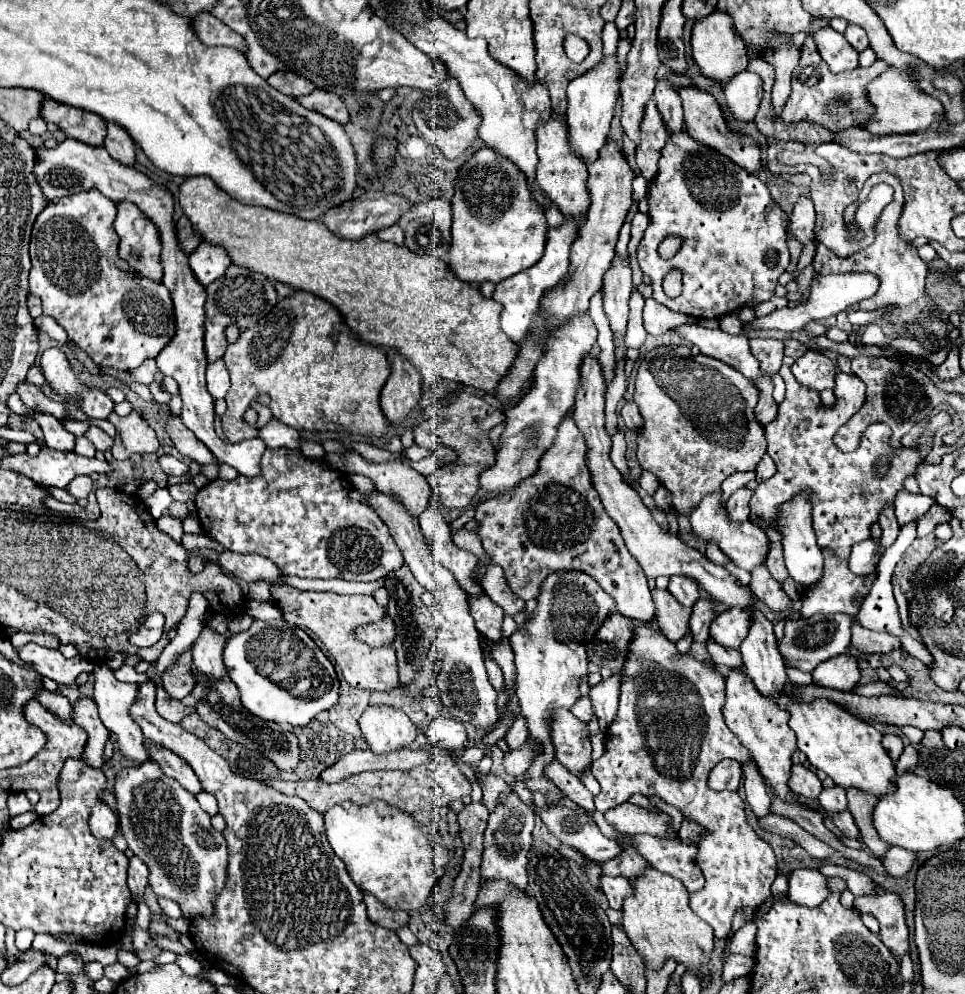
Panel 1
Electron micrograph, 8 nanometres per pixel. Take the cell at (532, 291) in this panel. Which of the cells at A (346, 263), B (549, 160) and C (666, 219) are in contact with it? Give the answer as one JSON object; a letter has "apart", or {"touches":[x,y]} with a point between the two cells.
{"A":{"touches":[499,322]},"B":{"touches":[571,217]},"C":"apart"}

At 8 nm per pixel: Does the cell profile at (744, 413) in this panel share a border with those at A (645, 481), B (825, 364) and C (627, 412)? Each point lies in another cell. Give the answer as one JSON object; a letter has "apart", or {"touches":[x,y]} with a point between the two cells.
{"A":{"touches":[654,474]},"B":"apart","C":{"touches":[640,414]}}

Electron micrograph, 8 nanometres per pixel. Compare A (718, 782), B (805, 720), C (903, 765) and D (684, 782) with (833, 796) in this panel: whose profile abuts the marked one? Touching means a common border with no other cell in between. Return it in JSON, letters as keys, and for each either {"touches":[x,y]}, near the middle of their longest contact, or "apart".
{"A":"apart","B":{"touches":[841,787]},"C":"apart","D":"apart"}

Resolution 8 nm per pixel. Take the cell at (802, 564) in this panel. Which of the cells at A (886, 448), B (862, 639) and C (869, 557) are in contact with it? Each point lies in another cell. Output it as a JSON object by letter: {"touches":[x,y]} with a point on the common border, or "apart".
{"A":{"touches":[810,514]},"B":"apart","C":"apart"}

